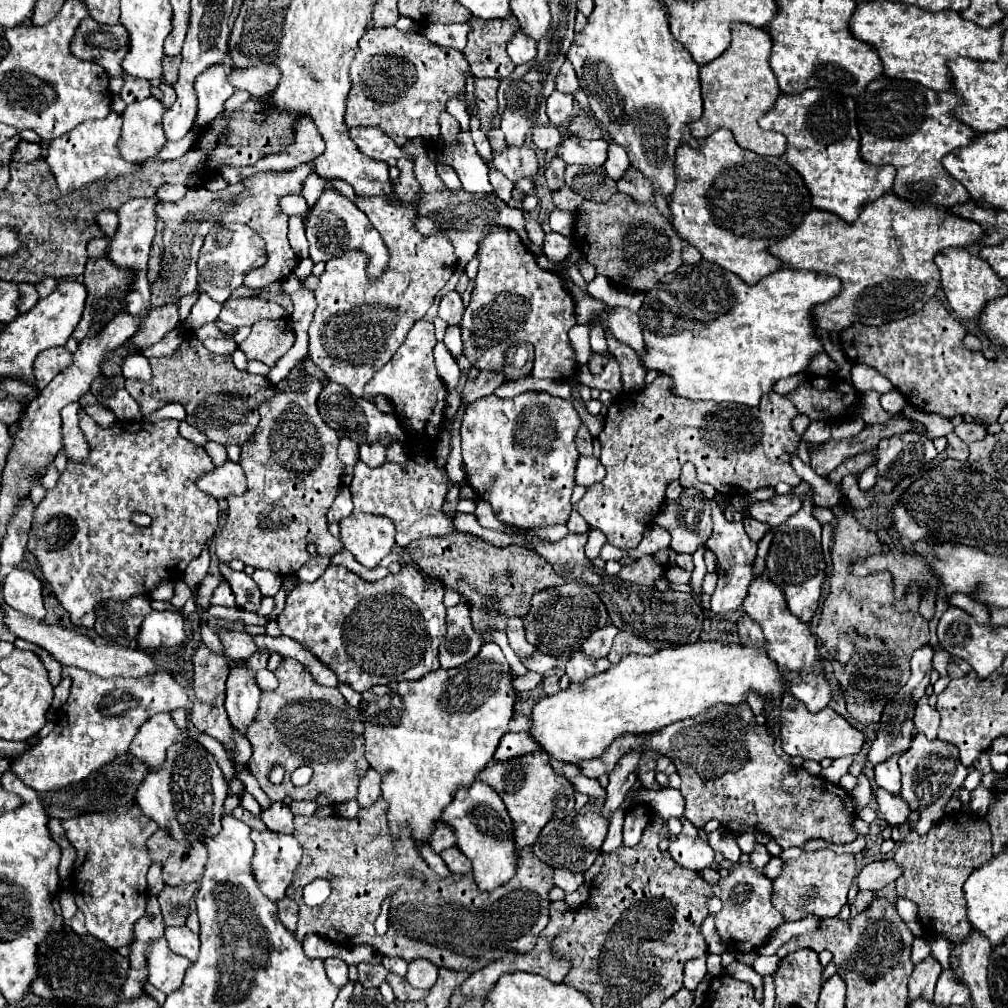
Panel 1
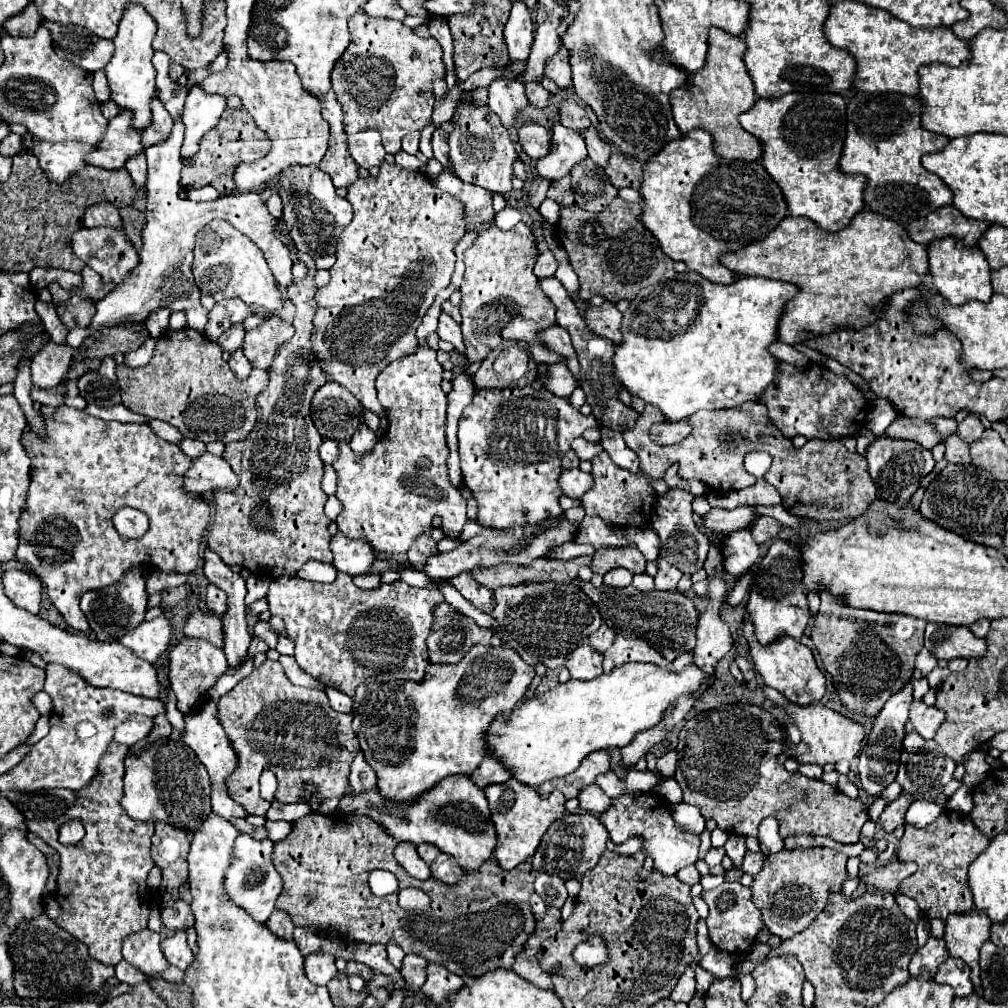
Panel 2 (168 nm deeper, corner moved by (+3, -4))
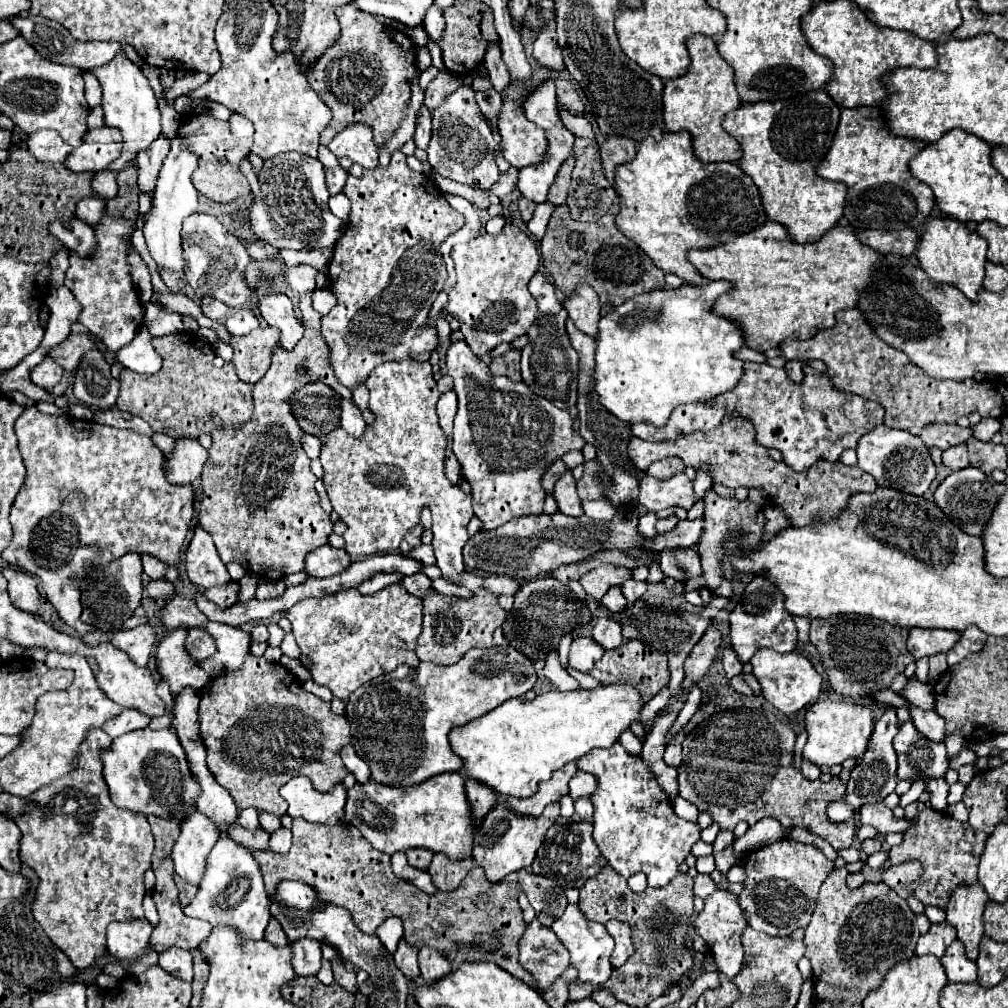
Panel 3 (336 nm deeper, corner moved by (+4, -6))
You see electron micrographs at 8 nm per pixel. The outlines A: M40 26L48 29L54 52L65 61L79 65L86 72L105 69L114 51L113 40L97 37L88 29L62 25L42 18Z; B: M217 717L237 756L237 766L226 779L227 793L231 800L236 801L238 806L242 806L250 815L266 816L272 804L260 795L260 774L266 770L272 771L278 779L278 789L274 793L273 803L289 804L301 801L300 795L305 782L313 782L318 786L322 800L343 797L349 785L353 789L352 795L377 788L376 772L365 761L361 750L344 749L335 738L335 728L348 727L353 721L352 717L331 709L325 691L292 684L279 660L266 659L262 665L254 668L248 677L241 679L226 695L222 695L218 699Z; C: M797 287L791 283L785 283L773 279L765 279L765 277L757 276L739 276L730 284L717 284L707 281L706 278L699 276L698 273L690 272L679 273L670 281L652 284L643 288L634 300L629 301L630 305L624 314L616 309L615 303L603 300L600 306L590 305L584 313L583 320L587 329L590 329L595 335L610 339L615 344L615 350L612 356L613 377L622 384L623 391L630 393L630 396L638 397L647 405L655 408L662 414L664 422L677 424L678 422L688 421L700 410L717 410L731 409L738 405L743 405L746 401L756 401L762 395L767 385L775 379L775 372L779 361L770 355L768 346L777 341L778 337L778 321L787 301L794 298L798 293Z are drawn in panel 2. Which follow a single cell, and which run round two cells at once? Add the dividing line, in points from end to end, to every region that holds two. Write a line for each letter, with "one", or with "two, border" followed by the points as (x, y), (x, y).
A: one
B: two, border (357, 750), (350, 762), (349, 784)
C: two, border (623, 314), (619, 326), (621, 338), (615, 345)

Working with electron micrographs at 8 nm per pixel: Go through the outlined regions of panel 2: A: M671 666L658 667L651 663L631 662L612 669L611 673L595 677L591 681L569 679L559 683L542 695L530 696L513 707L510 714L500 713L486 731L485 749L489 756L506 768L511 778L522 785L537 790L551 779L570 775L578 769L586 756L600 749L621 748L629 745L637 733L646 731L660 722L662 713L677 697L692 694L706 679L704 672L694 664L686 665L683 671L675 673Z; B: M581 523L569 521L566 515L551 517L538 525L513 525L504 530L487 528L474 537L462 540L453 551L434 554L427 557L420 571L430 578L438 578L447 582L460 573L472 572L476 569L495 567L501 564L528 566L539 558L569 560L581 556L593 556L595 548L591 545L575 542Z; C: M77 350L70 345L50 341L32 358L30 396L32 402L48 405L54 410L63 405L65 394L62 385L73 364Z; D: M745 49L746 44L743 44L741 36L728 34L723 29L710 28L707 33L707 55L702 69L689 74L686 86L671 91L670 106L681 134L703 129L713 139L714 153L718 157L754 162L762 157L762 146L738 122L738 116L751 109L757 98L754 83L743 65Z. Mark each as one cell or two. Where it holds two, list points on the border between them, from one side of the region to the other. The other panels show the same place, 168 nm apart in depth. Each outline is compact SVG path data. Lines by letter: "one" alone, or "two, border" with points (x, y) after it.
A: one
B: two, border (574, 542), (569, 541), (554, 547), (546, 554), (547, 557)
C: two, border (33, 386), (43, 389), (56, 386), (61, 387)
D: one

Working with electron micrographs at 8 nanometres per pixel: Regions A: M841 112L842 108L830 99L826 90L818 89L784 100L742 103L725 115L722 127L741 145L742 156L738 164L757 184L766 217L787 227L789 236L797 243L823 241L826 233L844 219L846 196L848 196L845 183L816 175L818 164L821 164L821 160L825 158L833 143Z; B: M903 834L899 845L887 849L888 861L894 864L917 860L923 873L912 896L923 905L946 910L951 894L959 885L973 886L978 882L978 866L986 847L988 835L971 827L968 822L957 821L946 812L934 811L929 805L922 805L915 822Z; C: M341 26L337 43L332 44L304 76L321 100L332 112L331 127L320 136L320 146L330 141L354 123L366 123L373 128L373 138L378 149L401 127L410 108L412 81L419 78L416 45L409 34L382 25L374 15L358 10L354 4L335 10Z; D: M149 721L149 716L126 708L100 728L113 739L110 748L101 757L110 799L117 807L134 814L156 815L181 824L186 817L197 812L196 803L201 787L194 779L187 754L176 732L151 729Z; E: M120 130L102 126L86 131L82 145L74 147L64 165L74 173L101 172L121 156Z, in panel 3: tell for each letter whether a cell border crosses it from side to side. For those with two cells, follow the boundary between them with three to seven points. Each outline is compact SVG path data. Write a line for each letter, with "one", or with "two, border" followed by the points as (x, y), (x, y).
A: one
B: one
C: one
D: two, border (148, 726), (137, 730), (130, 730), (113, 739)
E: one

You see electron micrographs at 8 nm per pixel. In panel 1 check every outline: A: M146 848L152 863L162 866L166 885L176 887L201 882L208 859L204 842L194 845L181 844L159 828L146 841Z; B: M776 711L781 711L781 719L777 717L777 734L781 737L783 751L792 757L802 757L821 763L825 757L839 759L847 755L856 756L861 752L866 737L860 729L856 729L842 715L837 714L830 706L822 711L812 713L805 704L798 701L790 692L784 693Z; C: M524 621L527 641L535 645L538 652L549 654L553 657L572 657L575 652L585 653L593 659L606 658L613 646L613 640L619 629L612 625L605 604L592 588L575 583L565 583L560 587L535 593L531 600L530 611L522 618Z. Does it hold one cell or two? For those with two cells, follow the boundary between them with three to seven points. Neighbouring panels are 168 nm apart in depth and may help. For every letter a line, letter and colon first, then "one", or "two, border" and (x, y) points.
A: one
B: one
C: two, border (610, 623), (595, 629), (581, 643), (582, 651)

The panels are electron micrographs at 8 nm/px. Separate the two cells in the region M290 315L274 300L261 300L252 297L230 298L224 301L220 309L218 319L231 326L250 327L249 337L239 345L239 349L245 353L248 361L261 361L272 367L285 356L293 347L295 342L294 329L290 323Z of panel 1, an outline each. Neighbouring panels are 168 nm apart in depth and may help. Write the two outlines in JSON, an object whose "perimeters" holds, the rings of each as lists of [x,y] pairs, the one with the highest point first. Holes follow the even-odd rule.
{"perimeters":[[[[252,297],[230,298],[224,301],[218,319],[231,326],[253,327],[261,320],[288,320],[290,315],[274,300]]],[[[261,320],[251,328],[249,337],[239,345],[248,361],[261,361],[272,367],[295,342],[290,320]]]]}

